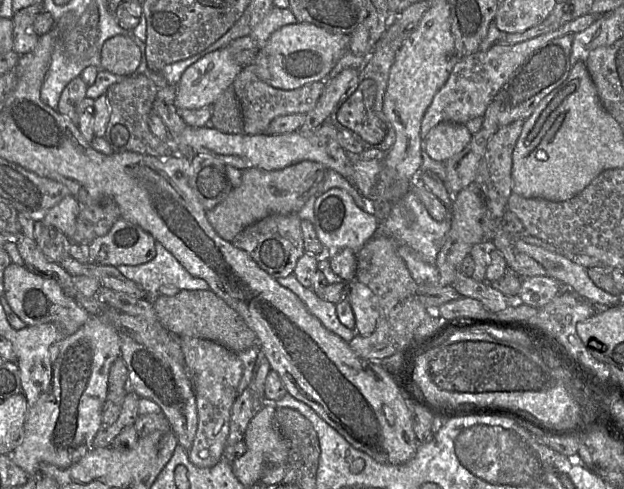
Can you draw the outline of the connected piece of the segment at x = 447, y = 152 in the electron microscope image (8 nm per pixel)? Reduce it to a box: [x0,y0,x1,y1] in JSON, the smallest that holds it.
[423,122,472,163]

